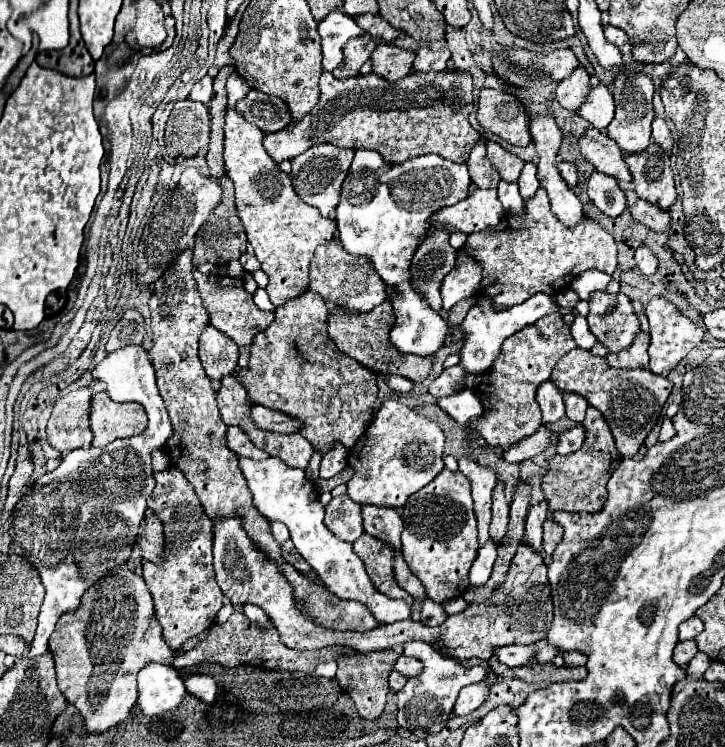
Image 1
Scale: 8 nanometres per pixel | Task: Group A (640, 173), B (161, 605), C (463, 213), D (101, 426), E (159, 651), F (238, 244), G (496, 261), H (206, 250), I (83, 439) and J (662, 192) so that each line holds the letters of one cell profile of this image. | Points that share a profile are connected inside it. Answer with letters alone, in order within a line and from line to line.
A J
B
C
D
E
F H
G
I

